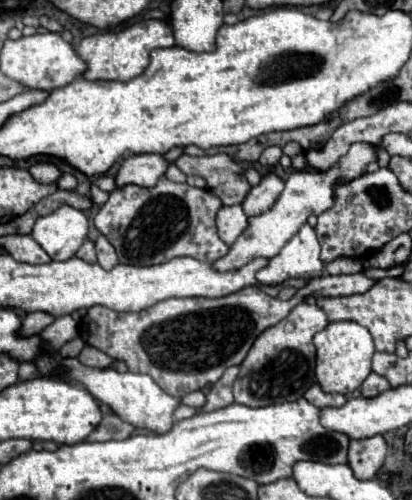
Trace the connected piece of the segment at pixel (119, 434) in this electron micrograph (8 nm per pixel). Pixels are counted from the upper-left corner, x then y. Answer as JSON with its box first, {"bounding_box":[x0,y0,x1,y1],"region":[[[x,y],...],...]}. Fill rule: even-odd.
{"bounding_box":[86,414,132,442],"region":[[[104,414],[102,422],[96,426],[96,430],[86,438],[88,442],[98,440],[122,440],[132,434],[132,426],[124,420],[120,420],[116,414]]]}

